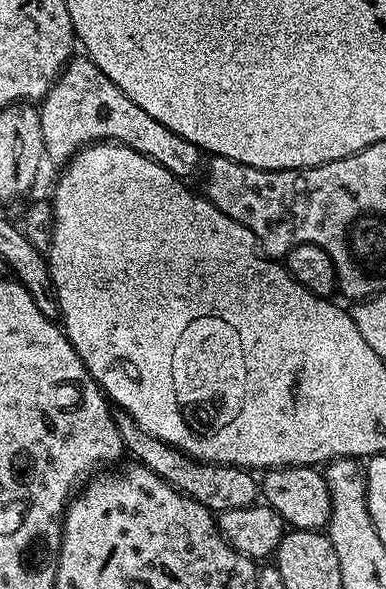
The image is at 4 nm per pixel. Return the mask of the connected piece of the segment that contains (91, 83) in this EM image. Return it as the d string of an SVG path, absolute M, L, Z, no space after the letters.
M74 57L65 64L60 77L53 82L53 87L40 100L39 110L42 119L43 145L45 154L58 165L64 165L83 147L102 141L116 141L133 147L139 153L151 157L163 169L167 169L178 179L192 180L192 175L203 167L203 152L187 137L171 133L167 125L159 125L155 117L143 113L99 65L87 57Z

